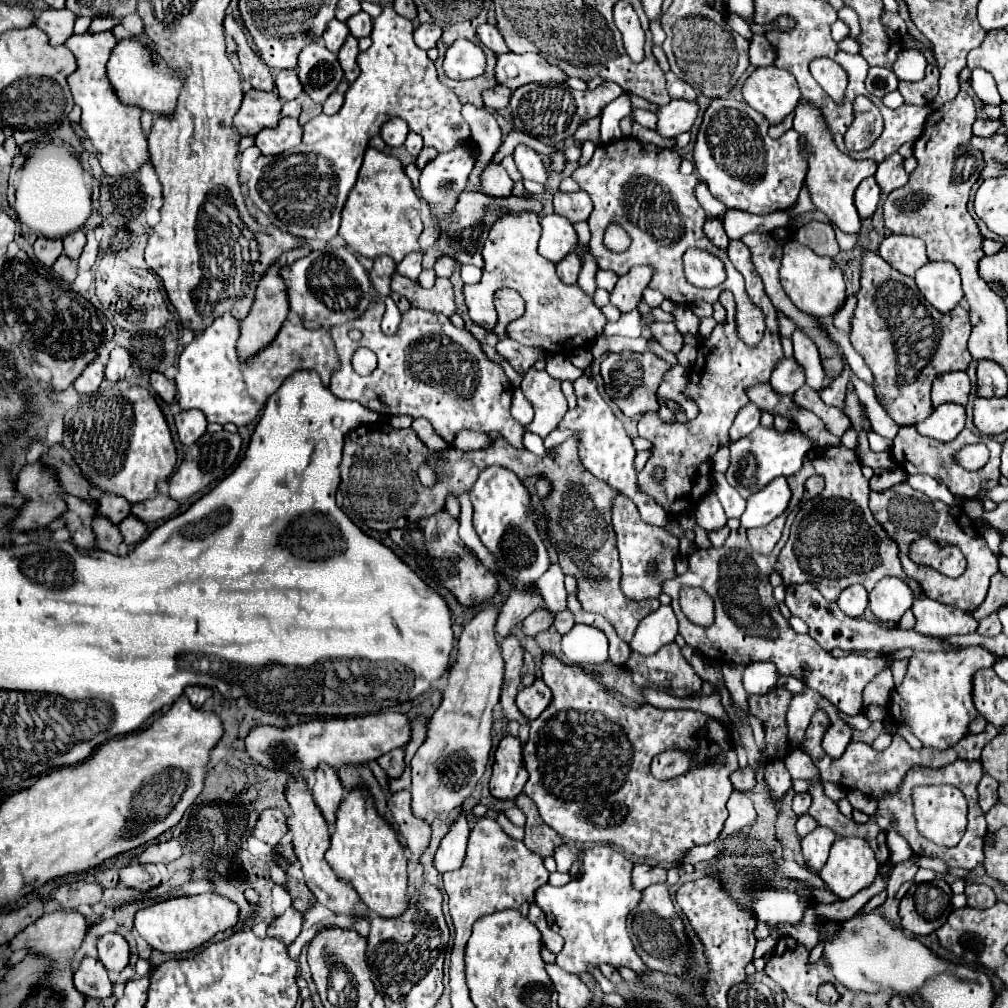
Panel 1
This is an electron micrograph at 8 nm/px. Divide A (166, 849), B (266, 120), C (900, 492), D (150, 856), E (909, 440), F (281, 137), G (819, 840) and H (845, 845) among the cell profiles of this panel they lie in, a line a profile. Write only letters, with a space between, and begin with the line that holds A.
A D
B
C
E
F
G
H

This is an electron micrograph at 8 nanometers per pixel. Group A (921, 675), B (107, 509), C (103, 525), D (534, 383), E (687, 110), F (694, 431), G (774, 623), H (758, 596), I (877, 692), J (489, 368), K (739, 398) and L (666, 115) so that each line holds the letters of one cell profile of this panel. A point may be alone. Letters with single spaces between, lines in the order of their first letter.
A
B
C
D
E L
F K
G H
I
J

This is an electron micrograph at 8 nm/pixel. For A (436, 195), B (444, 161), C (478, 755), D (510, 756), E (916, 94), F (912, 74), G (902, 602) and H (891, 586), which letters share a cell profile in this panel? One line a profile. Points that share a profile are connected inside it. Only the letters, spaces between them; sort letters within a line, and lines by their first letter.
A B
C
D
E
F
G H

